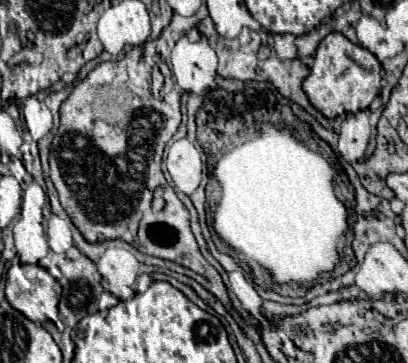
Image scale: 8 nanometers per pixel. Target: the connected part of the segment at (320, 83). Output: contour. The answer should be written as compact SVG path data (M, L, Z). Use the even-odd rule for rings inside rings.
M332 32L328 34L314 58L314 66L310 68L308 78L304 80L304 92L310 102L328 118L336 118L346 112L360 112L370 106L370 102L380 94L380 64L374 54L366 48L352 44L344 34Z

